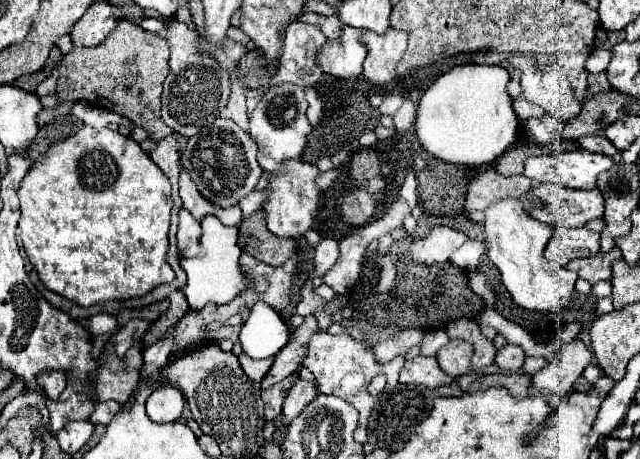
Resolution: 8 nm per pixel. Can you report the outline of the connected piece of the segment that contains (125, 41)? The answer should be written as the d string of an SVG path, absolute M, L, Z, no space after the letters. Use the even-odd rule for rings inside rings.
M120 18L116 22L116 30L110 32L102 44L90 48L72 48L60 60L56 66L56 94L60 96L60 106L58 110L42 110L40 126L54 116L68 114L76 100L88 100L94 106L128 116L134 124L148 130L150 140L166 138L172 134L172 128L168 128L160 116L160 96L162 82L168 76L168 56L170 48L160 34L146 32L138 24Z

